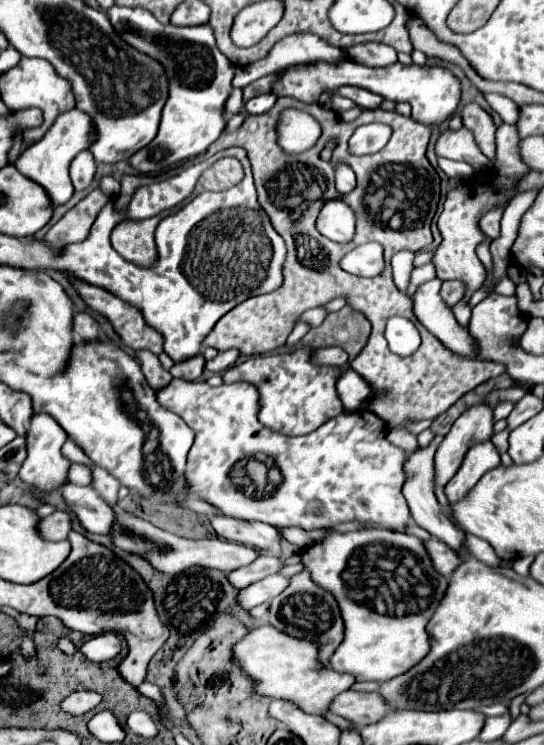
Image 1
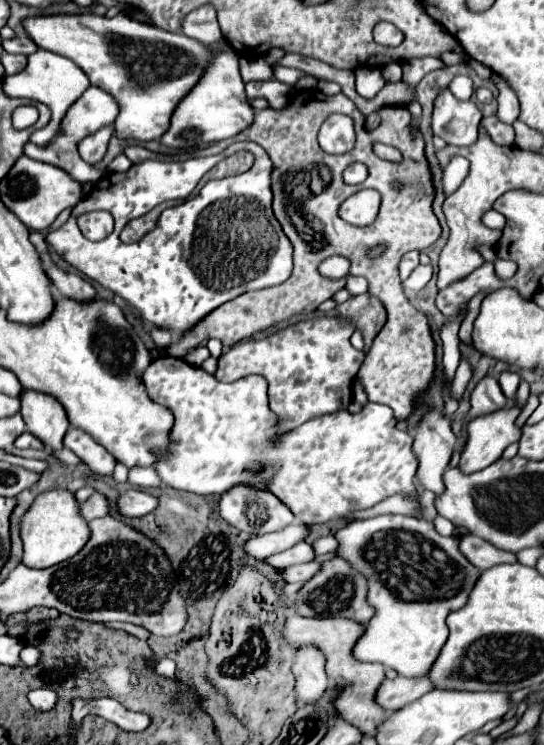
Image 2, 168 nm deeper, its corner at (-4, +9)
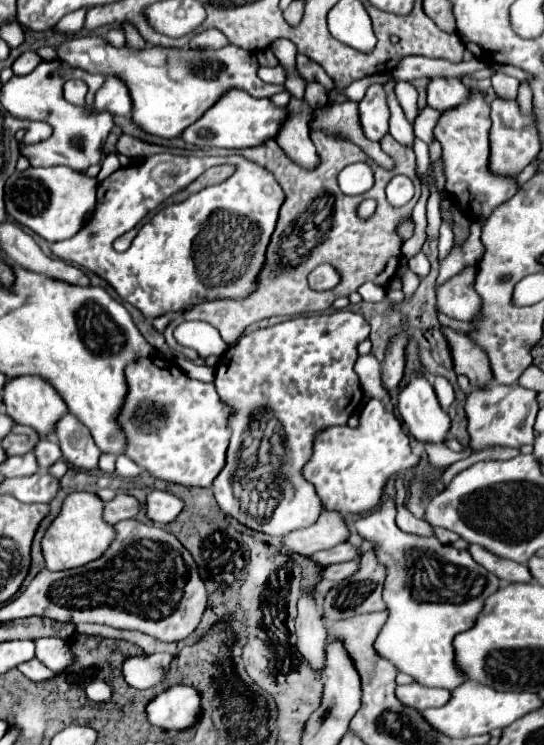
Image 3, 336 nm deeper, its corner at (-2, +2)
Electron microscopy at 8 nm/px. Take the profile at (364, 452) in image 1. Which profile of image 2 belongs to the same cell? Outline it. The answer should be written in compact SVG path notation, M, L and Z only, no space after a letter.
M163 355L153 359L145 369L143 383L151 401L167 407L175 415L167 453L155 461L159 479L169 487L199 495L221 495L237 483L249 483L261 489L267 487L287 503L299 521L307 525L325 523L359 509L369 509L397 493L417 493L415 473L419 463L413 453L413 437L395 427L395 415L387 405L365 403L363 411L355 415L347 409L323 415L303 423L287 435L277 435L277 443L267 443L271 427L275 427L275 415L267 405L267 381L259 375L243 377L233 383L221 383L201 367Z

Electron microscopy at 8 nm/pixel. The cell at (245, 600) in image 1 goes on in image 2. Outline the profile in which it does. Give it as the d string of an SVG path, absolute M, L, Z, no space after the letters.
M311 561L311 563L293 565L293 567L283 569L283 577L285 577L285 581L287 581L287 583L297 583L297 581L305 583L305 581L309 581L315 573L319 573L319 569L321 569L321 563Z

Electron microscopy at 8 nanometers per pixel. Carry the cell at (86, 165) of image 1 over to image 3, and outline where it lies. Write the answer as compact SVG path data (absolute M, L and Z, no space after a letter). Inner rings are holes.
M41 60L31 74L13 76L7 84L3 84L1 104L5 106L5 110L9 114L13 114L17 118L25 118L25 120L49 122L53 126L51 138L47 138L39 144L21 146L21 154L29 158L31 166L69 166L73 170L83 172L91 164L99 164L103 142L107 140L107 136L113 128L113 116L111 114L89 114L87 110L93 102L95 92L101 88L103 82L105 82L105 76L101 76L101 74L89 74L81 68L73 68L59 60L53 60L53 62ZM73 78L79 78L89 86L87 108L73 106L63 98L63 84Z

